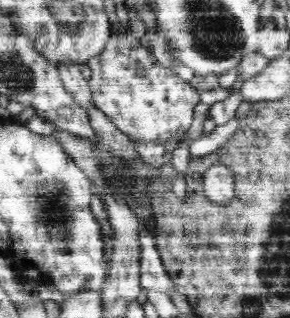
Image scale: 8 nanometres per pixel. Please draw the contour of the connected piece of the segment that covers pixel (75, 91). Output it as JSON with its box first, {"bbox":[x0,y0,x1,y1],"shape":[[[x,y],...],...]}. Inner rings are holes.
{"bbox":[57,61,95,109],"shape":[[[71,61],[59,62],[57,69],[64,89],[72,96],[77,106],[84,109],[95,107],[93,94],[89,90],[89,84],[82,76],[80,64]]]}

